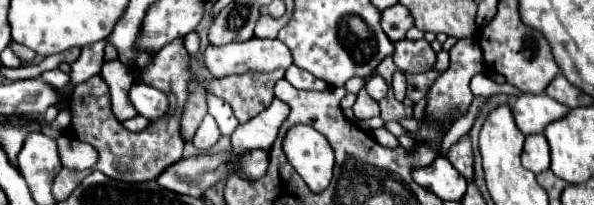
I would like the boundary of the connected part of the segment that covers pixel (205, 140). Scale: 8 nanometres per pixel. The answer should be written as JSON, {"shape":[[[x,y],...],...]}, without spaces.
{"shape":[[[209,115],[209,117],[205,117],[205,121],[199,125],[199,129],[197,129],[195,137],[193,137],[193,145],[195,145],[197,149],[201,149],[201,151],[207,151],[207,149],[211,149],[211,147],[219,141],[219,137],[221,137],[221,131],[219,131],[215,119]]]}

